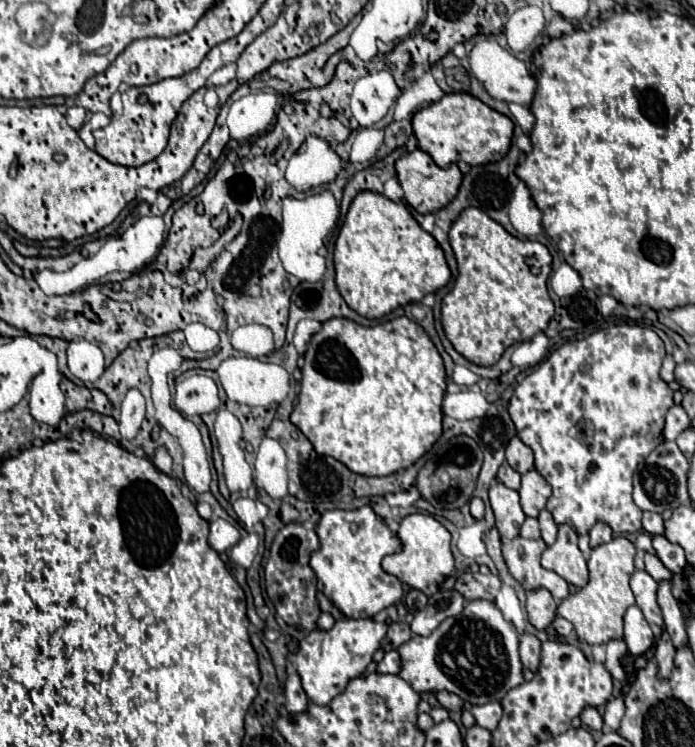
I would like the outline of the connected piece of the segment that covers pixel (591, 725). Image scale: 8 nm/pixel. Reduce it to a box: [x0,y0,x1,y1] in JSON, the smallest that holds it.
[579,707,603,731]

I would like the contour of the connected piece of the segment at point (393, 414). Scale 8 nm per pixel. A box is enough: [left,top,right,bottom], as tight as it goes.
[291,317,445,475]

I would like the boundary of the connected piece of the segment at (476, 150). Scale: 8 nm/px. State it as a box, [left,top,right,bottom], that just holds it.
[413,93,513,167]

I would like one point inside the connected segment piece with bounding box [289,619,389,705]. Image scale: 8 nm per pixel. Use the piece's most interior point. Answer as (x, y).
(327, 660)

